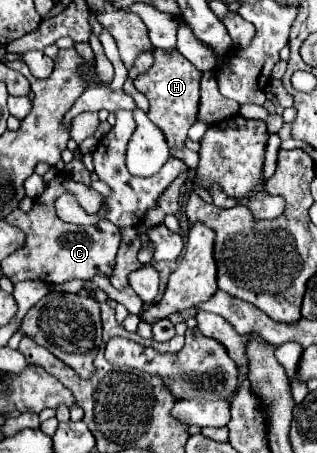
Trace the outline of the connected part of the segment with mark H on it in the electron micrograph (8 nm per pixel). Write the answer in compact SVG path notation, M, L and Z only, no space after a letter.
M153 50L153 66L135 78L135 88L149 98L149 120L157 124L165 138L169 140L169 148L185 148L187 130L197 120L199 108L199 80L201 72L177 50Z

